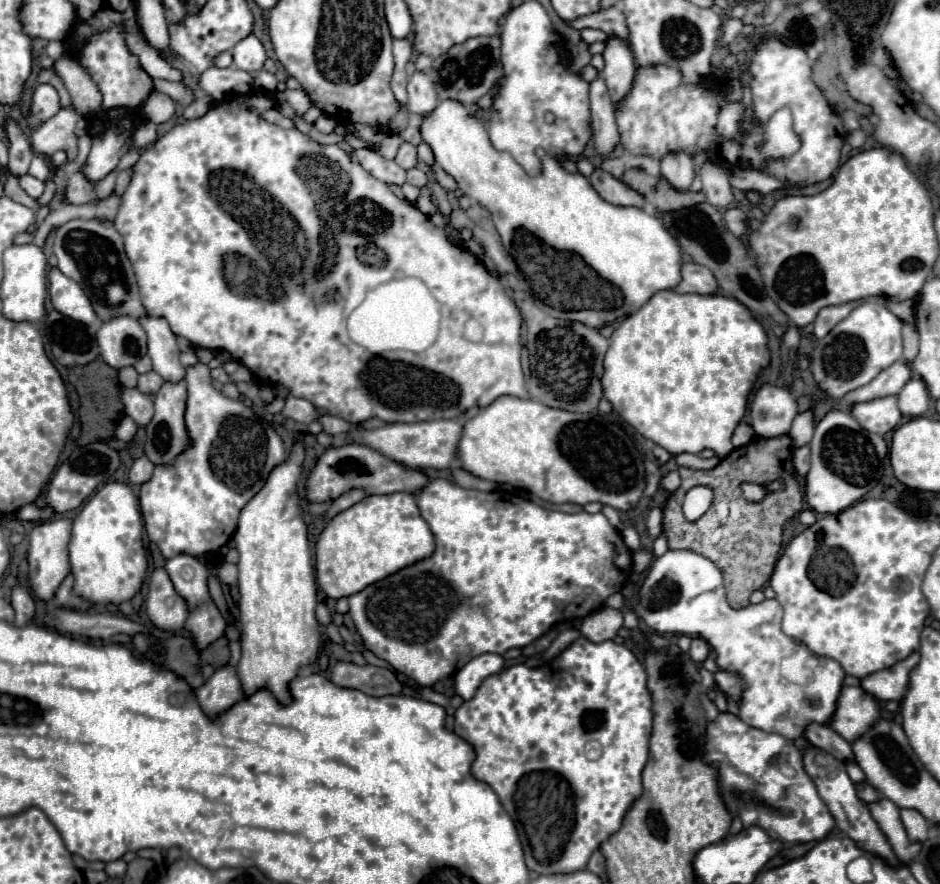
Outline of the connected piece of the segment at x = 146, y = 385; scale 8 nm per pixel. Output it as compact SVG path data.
M147 372L147 374L139 376L137 390L143 392L143 394L147 394L147 396L153 396L153 394L159 392L161 386L163 386L163 378L157 372Z

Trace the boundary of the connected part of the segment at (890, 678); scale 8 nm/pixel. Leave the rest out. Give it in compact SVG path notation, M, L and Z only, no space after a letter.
M913 652L899 664L863 678L861 688L883 702L901 700L909 688L909 674L917 664L919 664L919 652Z

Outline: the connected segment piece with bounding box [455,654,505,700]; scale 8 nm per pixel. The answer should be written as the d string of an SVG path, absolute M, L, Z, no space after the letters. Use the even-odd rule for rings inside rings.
M483 654L483 656L477 656L475 660L467 662L457 674L455 674L455 690L457 694L463 698L463 700L469 700L475 696L479 684L499 672L503 668L503 656L499 654Z

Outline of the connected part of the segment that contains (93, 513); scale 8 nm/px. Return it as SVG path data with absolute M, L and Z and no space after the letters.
M123 482L103 484L73 520L69 558L73 592L91 604L121 604L131 600L143 586L147 554L143 548L143 522L139 502Z

